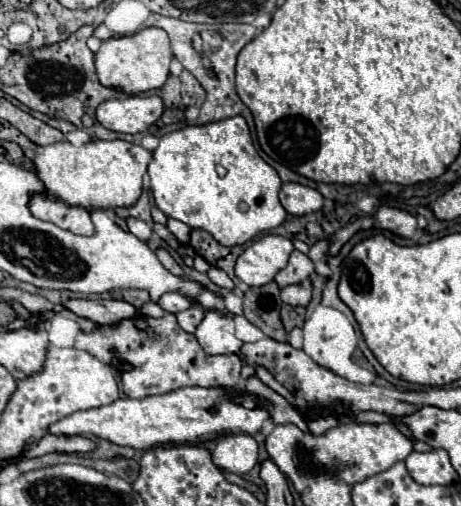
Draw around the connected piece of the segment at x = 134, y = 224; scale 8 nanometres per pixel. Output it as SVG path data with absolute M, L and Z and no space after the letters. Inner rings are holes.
M127 218L125 222L127 222L129 232L133 232L139 240L145 240L147 242L151 238L151 226L147 222L143 222L139 218Z

